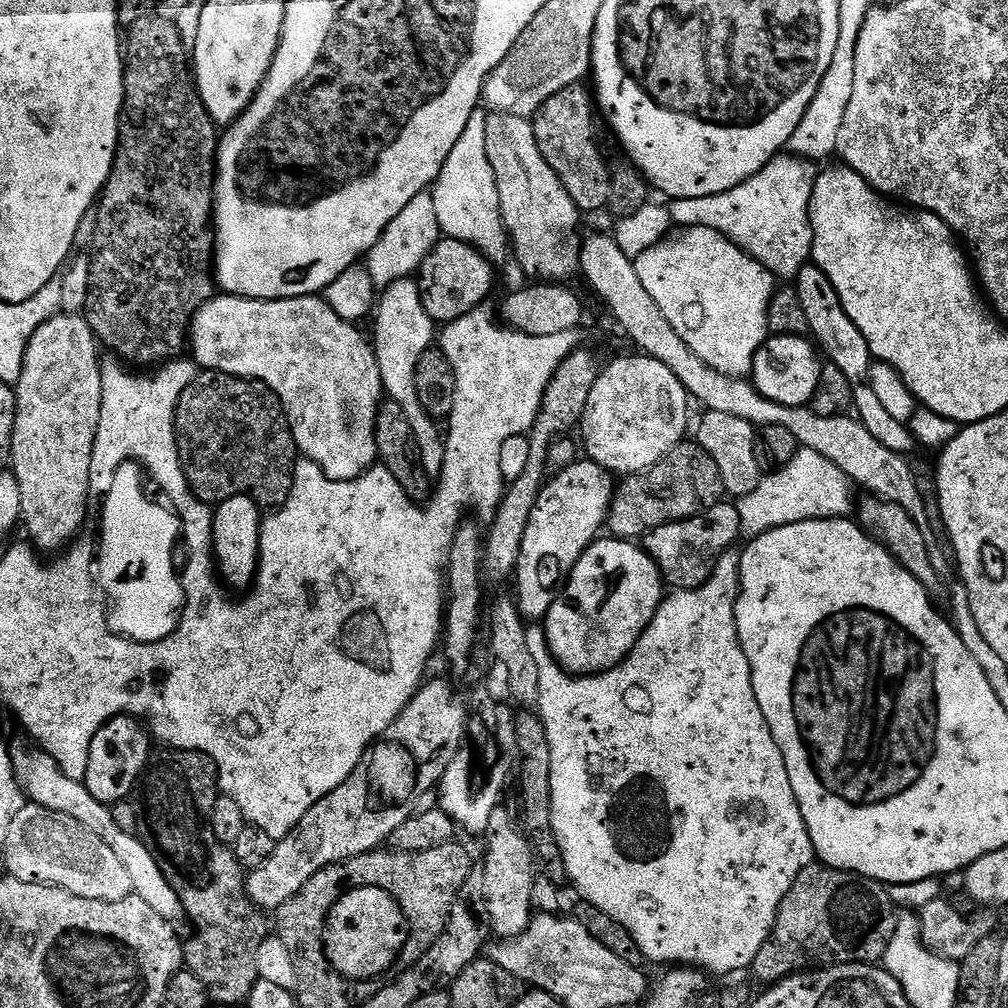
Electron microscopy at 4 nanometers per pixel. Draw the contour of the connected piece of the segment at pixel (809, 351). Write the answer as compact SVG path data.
M769 335L752 363L750 383L766 398L782 406L803 408L811 405L814 390L818 390L822 356L817 345L804 336Z

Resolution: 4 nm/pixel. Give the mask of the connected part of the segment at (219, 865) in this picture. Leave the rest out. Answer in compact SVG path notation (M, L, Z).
M165 747L164 752L157 751L155 755L151 757L150 763L142 777L142 792L144 788L144 804L142 803L142 819L140 822L140 831L138 833L144 845L147 846L157 862L159 862L161 868L163 868L166 874L166 882L170 882L170 886L174 886L174 890L178 894L178 898L182 902L184 907L185 917L189 921L193 920L194 923L200 927L200 933L197 936L192 936L188 940L188 945L183 945L182 948L182 960L186 965L187 971L194 973L198 978L202 980L202 985L205 986L208 991L209 1001L213 1005L216 1004L240 1004L243 1005L250 998L250 994L254 990L257 980L260 979L258 974L258 946L262 946L262 942L270 934L270 928L268 928L268 920L265 913L258 907L257 904L250 898L248 893L248 882L246 879L246 870L238 862L238 858L232 852L229 845L218 842L218 838L214 834L214 826L212 825L212 811L214 810L214 802L218 795L218 789L220 787L220 775L216 769L216 763L210 759L204 752L191 752L185 748L169 748Z

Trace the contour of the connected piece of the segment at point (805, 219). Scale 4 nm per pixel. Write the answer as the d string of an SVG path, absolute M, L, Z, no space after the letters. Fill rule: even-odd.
M781 154L770 161L762 171L751 176L746 182L734 186L729 192L710 194L706 198L682 198L672 200L667 210L672 215L673 225L680 228L709 228L728 237L750 258L757 260L777 278L796 277L800 269L812 258L812 223L810 222L810 198L816 185L818 168L813 161L791 154Z

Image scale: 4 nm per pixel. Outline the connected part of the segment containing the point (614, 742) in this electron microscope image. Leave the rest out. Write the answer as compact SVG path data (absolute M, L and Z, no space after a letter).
M729 550L722 554L712 577L700 588L676 590L665 595L664 599L660 601L650 626L646 626L646 630L640 635L639 642L632 647L632 653L608 672L598 672L595 676L573 676L571 672L565 672L562 665L557 660L553 660L550 646L547 639L544 638L540 639L540 642L537 641L534 650L538 660L538 702L536 708L540 721L544 723L546 738L550 742L550 794L552 795L554 834L558 838L558 846L562 850L562 858L566 862L571 887L576 887L584 895L581 897L587 903L598 906L598 910L610 914L610 918L614 918L614 922L622 922L622 926L626 926L626 930L630 930L634 942L638 942L638 947L642 949L645 961L652 963L653 960L656 964L664 964L663 966L687 966L703 970L708 974L717 972L720 976L726 975L727 972L740 972L743 968L744 971L751 969L758 950L762 950L762 946L771 941L772 928L776 925L776 915L780 909L782 898L786 898L790 886L794 886L794 878L798 878L798 874L802 874L802 870L806 870L806 866L813 864L816 854L814 846L810 842L810 834L806 830L806 822L802 818L802 810L794 798L794 786L790 786L790 774L786 774L786 762L782 758L782 750L778 750L778 742L774 742L774 734L770 734L770 726L762 714L762 706L758 706L758 698L754 698L754 682L752 681L750 662L742 650L736 629L736 600L738 597L740 597L740 552Z

